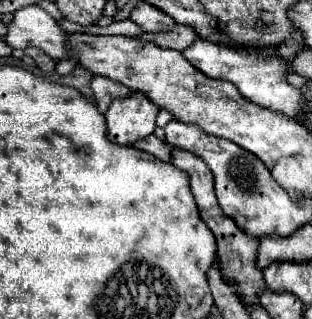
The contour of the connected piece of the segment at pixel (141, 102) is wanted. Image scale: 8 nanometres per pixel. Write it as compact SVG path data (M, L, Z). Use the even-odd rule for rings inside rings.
M141 92L111 102L107 118L107 136L115 144L133 144L147 138L155 130L159 108Z

